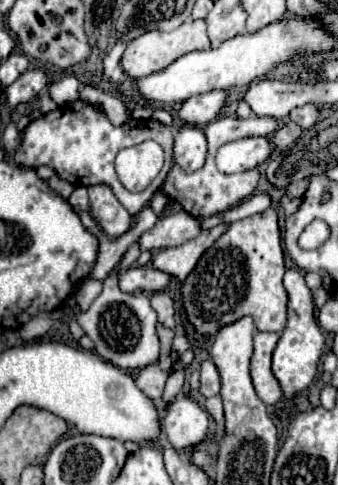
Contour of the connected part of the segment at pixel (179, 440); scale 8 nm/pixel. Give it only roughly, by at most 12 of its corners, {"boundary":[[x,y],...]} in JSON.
{"boundary":[[178,396],[164,418],[172,448],[186,460],[208,440],[208,412]]}

